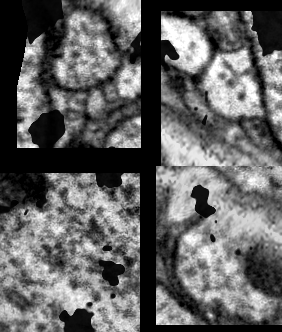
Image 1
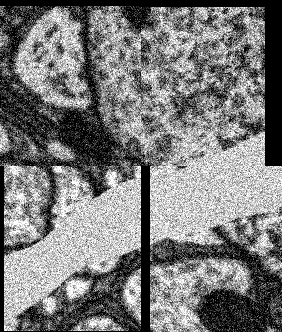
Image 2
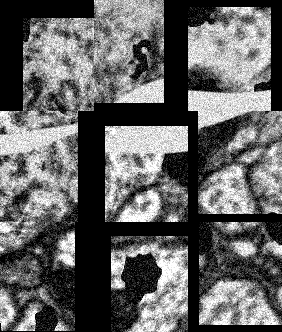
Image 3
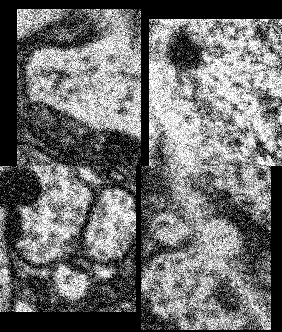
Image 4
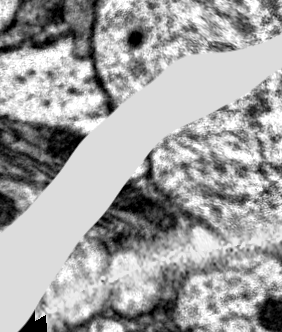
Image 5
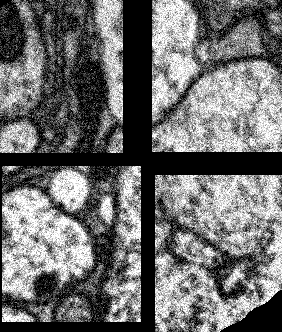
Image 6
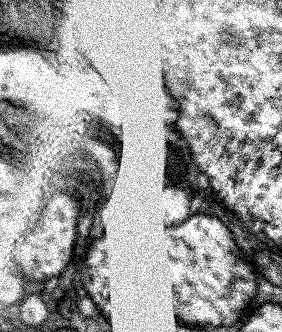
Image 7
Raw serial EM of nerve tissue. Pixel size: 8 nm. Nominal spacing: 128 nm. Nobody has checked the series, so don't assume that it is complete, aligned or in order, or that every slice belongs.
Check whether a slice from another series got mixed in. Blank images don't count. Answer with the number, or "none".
none

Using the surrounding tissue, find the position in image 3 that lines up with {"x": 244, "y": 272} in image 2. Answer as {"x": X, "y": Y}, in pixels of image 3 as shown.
{"x": 62, "y": 238}

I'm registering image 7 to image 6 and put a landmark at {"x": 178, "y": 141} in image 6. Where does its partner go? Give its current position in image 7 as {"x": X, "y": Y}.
{"x": 196, "y": 91}

